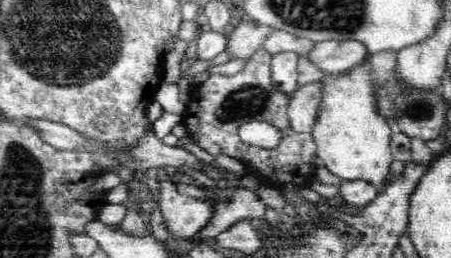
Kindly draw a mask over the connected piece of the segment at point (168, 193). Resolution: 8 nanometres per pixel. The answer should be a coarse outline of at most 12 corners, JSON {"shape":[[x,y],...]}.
{"shape":[[160,184],[166,230],[188,239],[200,233],[216,199],[198,200]]}

